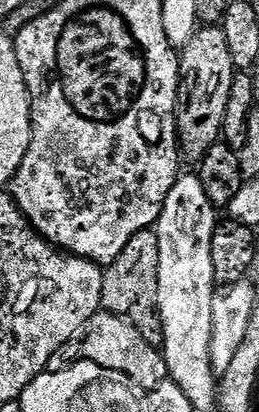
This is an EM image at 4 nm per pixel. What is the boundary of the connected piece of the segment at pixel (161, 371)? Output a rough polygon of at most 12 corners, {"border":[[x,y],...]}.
{"border":[[97,312],[52,354],[49,371],[87,360],[141,388],[168,376],[133,319]]}

